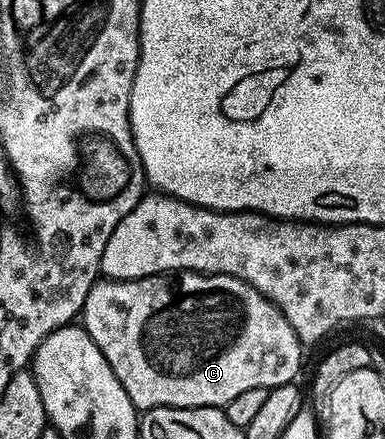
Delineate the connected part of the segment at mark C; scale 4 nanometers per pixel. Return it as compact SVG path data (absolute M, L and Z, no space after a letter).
M179 272L139 280L100 278L88 290L80 324L100 346L100 354L108 358L120 386L128 390L128 398L139 410L222 408L247 390L289 384L302 368L304 345L288 326L288 318L264 294L231 276Z

